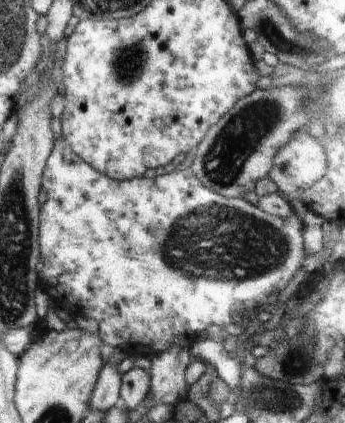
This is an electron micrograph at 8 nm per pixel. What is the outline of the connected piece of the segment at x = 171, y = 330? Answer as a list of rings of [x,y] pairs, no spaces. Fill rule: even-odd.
[[[60,136],[48,156],[42,185],[46,191],[46,202],[39,213],[38,241],[41,252],[37,263],[38,285],[48,293],[56,309],[67,311],[72,319],[80,316],[96,319],[103,343],[116,346],[126,355],[154,357],[174,345],[178,348],[190,349],[196,341],[196,333],[208,329],[210,325],[218,325],[222,328],[230,323],[238,324],[244,319],[249,318],[252,321],[257,317],[262,318],[268,296],[278,295],[288,285],[291,276],[303,267],[304,260],[308,257],[302,237],[304,227],[296,215],[284,219],[267,214],[258,206],[246,203],[242,198],[225,198],[204,187],[196,179],[190,167],[182,171],[178,168],[172,173],[156,175],[151,179],[140,176],[120,182],[100,173],[87,161],[78,157],[64,136]]]

